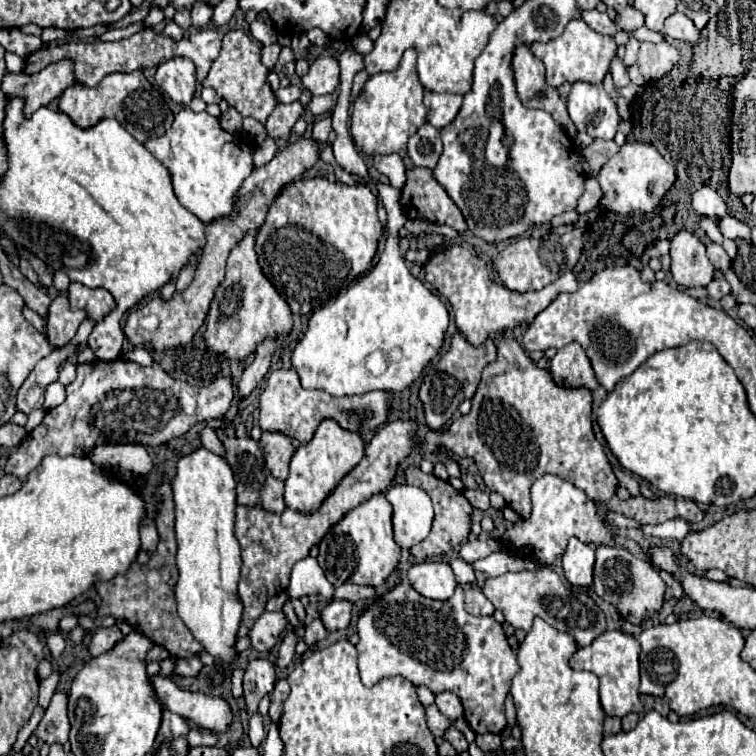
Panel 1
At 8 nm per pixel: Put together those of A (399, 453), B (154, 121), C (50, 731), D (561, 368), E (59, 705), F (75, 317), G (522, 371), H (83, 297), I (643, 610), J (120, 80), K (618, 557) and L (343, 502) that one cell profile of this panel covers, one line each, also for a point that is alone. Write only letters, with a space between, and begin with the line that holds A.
A L
B J
C E
D
F
G
H
I K

